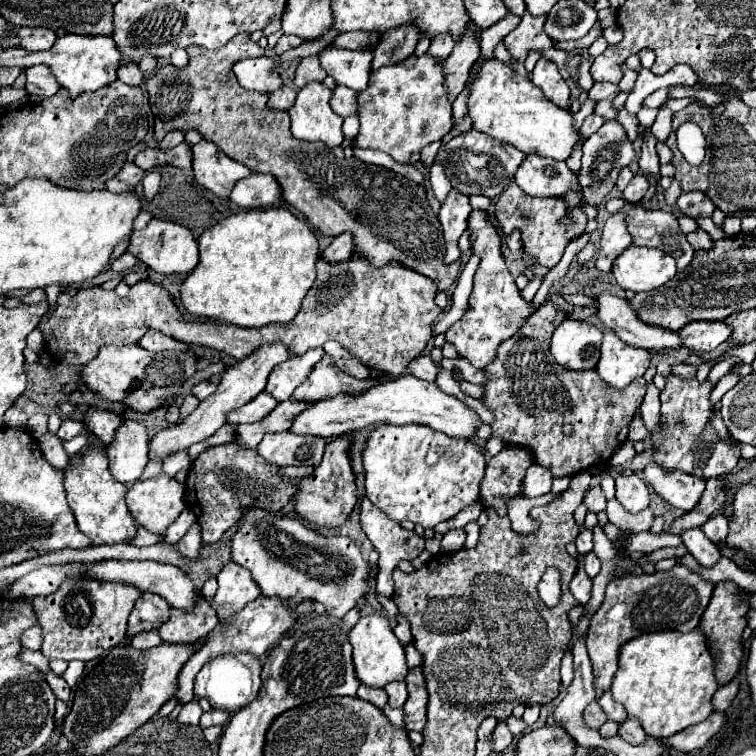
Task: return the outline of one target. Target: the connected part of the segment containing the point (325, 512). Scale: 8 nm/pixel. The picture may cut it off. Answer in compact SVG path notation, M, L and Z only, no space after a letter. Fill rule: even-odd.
M340 435L340 437L332 439L326 445L324 459L314 469L314 473L306 479L292 481L298 487L296 513L302 519L306 519L308 523L316 523L320 527L338 527L350 517L358 499L356 499L356 485L354 485L354 473L350 467L348 447L350 447L350 435Z

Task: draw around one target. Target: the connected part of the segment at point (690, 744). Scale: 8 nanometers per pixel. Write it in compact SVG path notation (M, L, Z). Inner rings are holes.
M712 713L706 721L696 723L684 731L680 731L678 735L672 735L666 739L666 743L674 749L680 751L692 751L692 749L700 749L708 743L710 737L714 737L720 727L724 727L726 723L726 713Z

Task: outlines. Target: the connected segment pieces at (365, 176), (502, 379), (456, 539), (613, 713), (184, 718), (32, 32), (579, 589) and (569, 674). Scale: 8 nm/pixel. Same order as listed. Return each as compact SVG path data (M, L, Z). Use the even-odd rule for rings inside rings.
M236 35L228 45L208 51L204 47L188 47L188 65L176 69L174 65L158 67L148 79L146 89L150 95L150 109L154 113L154 137L162 141L164 135L172 129L198 131L202 139L216 143L216 147L226 153L230 159L246 165L254 173L270 173L280 183L282 199L298 209L322 235L342 235L352 233L354 237L354 255L364 257L374 267L384 267L392 261L402 263L404 267L422 273L438 285L438 291L446 291L460 273L462 259L458 263L444 263L444 237L440 235L440 221L430 209L426 191L422 185L412 183L410 179L378 165L364 163L356 157L346 159L342 147L328 147L326 143L302 141L290 133L290 117L286 111L268 109L268 97L244 91L240 87L232 67L238 59L264 55L264 49L250 39L250 35Z
M546 301L544 305L536 309L536 313L526 321L526 325L512 339L500 345L496 359L484 369L488 377L488 383L484 385L486 389L484 405L496 417L492 425L494 437L500 437L506 445L520 445L532 451L536 463L552 469L554 477L562 477L562 475L578 473L596 465L604 465L610 459L612 451L626 441L628 425L646 393L646 381L642 377L634 379L628 387L624 387L624 391L612 391L612 387L608 387L608 383L604 383L594 369L570 371L570 369L560 367L550 353L550 337L556 325L562 323L564 319L566 319L566 311ZM564 423L570 423L574 427L572 437L566 437L562 433Z
M452 529L444 535L444 539L448 539L448 541L442 541L442 551L444 553L456 553L464 545L466 533L464 533L464 529Z
M606 691L606 693L598 699L598 703L600 703L600 707L604 709L604 713L608 715L608 719L618 721L618 723L626 719L626 711L624 711L624 707L612 699L612 693L610 693L610 691Z
M194 699L182 707L182 711L178 715L178 725L198 725L200 715L202 715L202 707Z
M20 27L18 37L20 37L20 47L28 51L48 51L58 39L56 33L46 27Z
M580 567L578 571L576 571L576 575L574 575L574 579L572 579L572 583L570 583L570 591L572 591L572 595L584 605L584 603L588 603L588 599L590 599L590 593L592 593L592 579L586 575L586 571Z
M566 653L562 659L562 667L560 667L560 675L562 675L562 685L568 687L574 679L574 667L572 667L572 653Z

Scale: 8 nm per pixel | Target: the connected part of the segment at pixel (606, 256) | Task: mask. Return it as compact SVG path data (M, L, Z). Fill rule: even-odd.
M616 213L612 215L604 229L602 229L602 239L600 239L600 245L598 245L598 251L594 255L594 265L598 271L602 273L608 273L614 259L626 249L630 247L632 239L630 239L630 233L624 225L624 213Z

